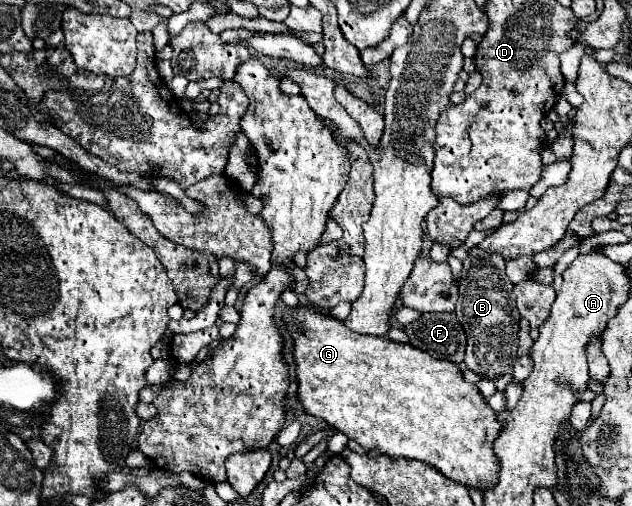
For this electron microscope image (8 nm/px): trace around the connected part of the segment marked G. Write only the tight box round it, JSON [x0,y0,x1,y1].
[285,307,503,489]

